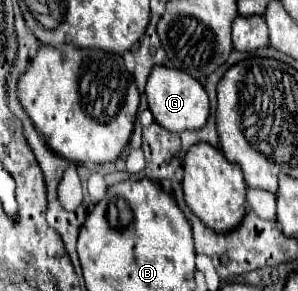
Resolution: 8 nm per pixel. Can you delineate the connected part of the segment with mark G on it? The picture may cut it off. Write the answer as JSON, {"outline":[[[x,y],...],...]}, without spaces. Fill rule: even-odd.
{"outline":[[[155,66],[147,80],[147,102],[149,110],[155,116],[155,122],[161,124],[169,132],[183,132],[183,130],[197,130],[203,128],[209,116],[209,98],[205,88],[187,72],[179,72],[177,68]]]}

